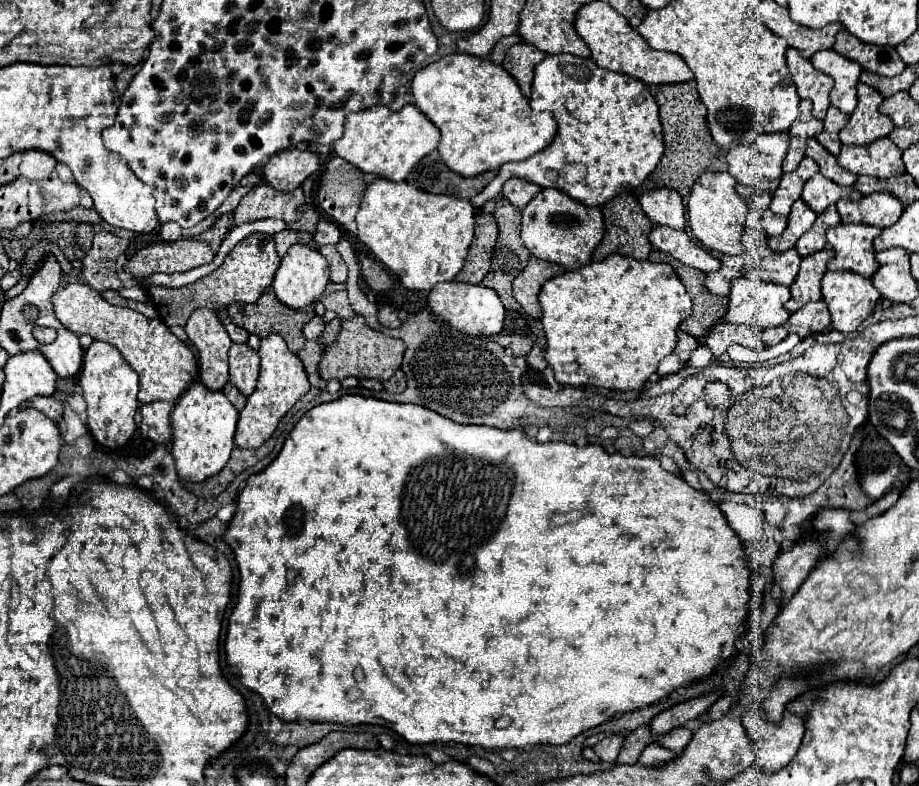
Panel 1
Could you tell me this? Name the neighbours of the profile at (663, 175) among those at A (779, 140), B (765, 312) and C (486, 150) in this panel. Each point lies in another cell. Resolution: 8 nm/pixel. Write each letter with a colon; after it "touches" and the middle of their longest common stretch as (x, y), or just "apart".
A: touches (726, 160)
B: apart
C: apart

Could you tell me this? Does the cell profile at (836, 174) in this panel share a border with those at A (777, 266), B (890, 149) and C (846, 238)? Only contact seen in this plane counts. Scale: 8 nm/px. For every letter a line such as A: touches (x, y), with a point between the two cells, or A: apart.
A: apart
B: touches (843, 168)
C: apart

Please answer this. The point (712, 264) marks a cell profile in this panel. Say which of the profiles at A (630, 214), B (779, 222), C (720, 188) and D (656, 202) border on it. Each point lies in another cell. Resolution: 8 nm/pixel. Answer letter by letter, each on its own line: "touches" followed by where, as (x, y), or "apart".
A: touches (648, 239)
B: apart
C: touches (704, 247)
D: touches (669, 226)

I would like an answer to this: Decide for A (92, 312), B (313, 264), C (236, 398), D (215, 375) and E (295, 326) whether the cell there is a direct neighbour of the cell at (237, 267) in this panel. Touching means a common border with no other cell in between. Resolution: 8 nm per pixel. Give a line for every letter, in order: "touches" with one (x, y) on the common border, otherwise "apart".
A: touches (163, 322)
B: touches (276, 271)
C: apart
D: touches (196, 309)
E: touches (247, 302)

